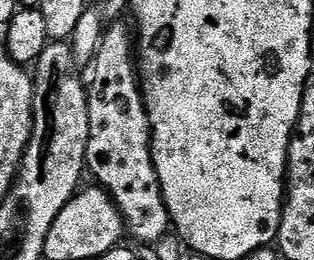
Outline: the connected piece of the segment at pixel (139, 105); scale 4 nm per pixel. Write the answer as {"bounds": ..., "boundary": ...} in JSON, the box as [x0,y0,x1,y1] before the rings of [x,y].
{"bounds":[86,20,172,244],"boundary":[[[118,20],[107,29],[92,63],[94,79],[88,82],[90,139],[86,165],[98,181],[95,183],[117,204],[125,233],[138,242],[157,244],[171,233],[172,223],[150,147],[150,117],[136,69],[136,38],[125,24]]]}

